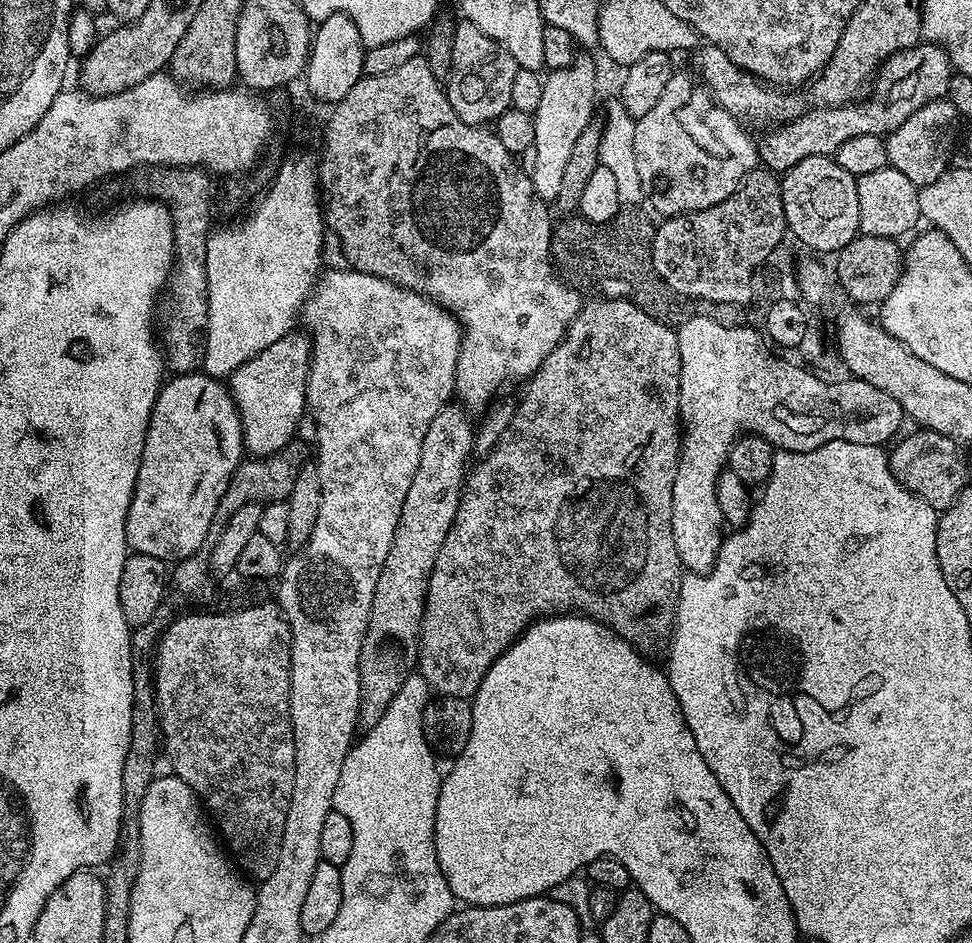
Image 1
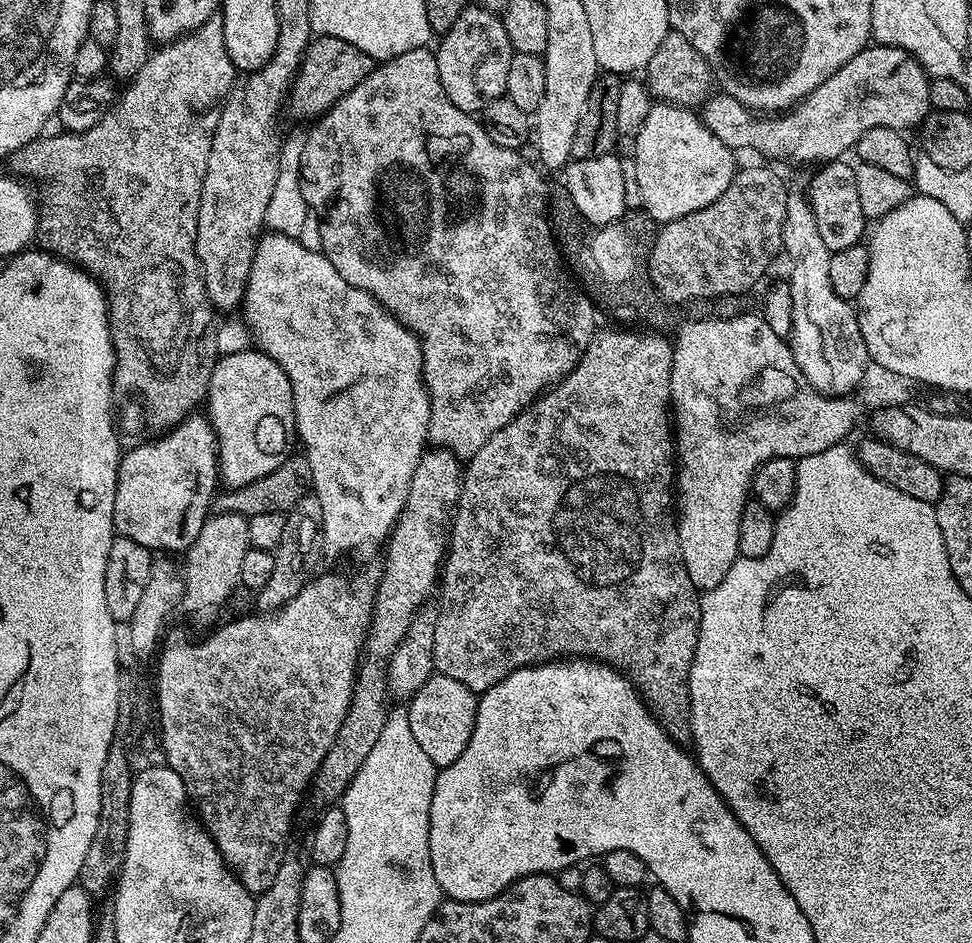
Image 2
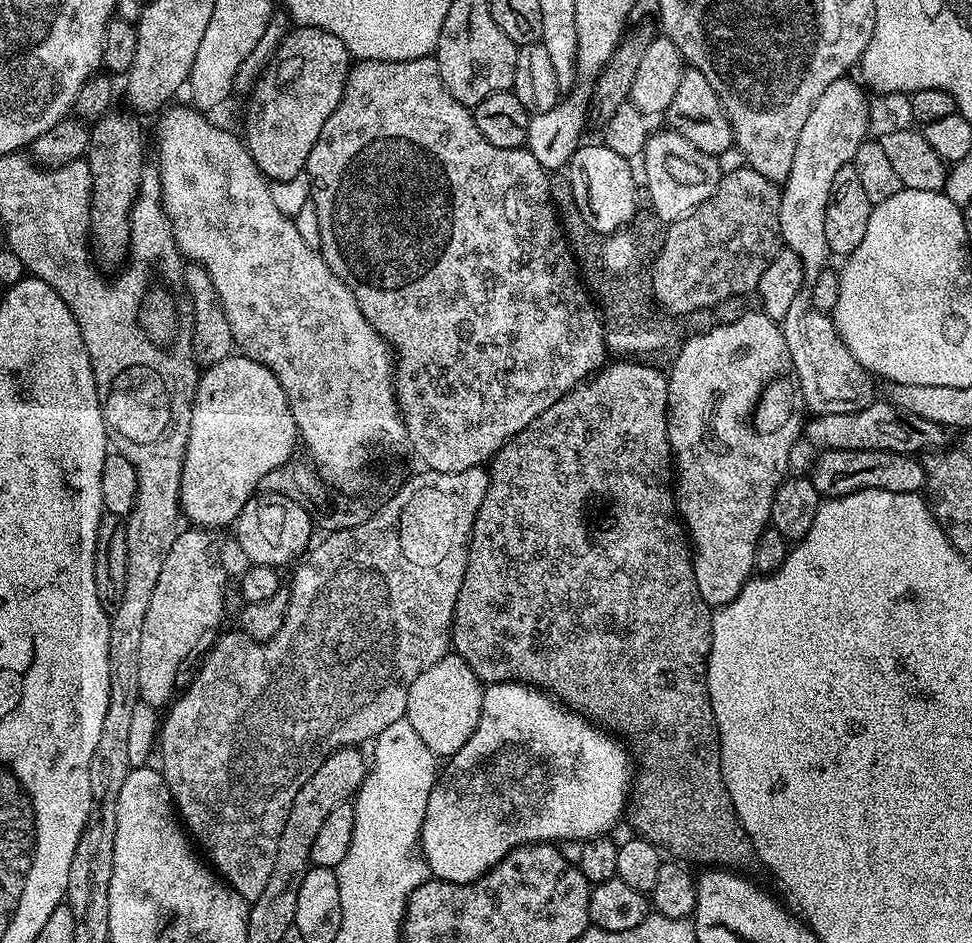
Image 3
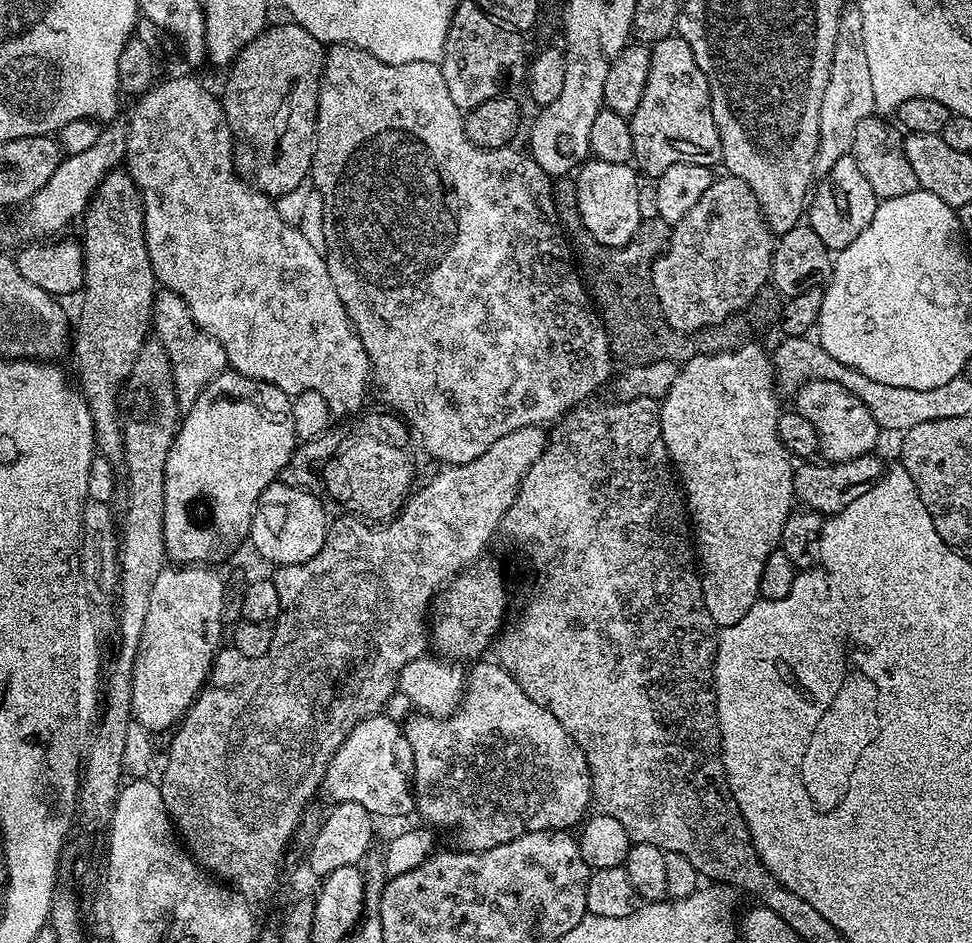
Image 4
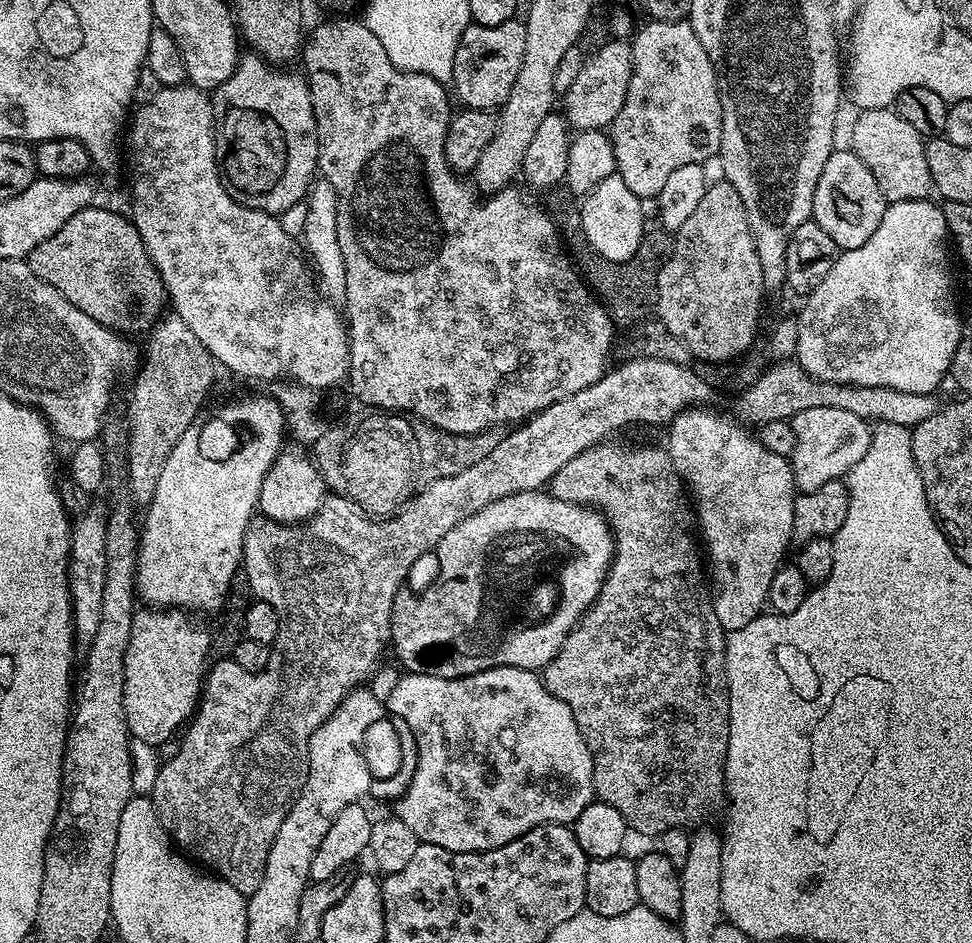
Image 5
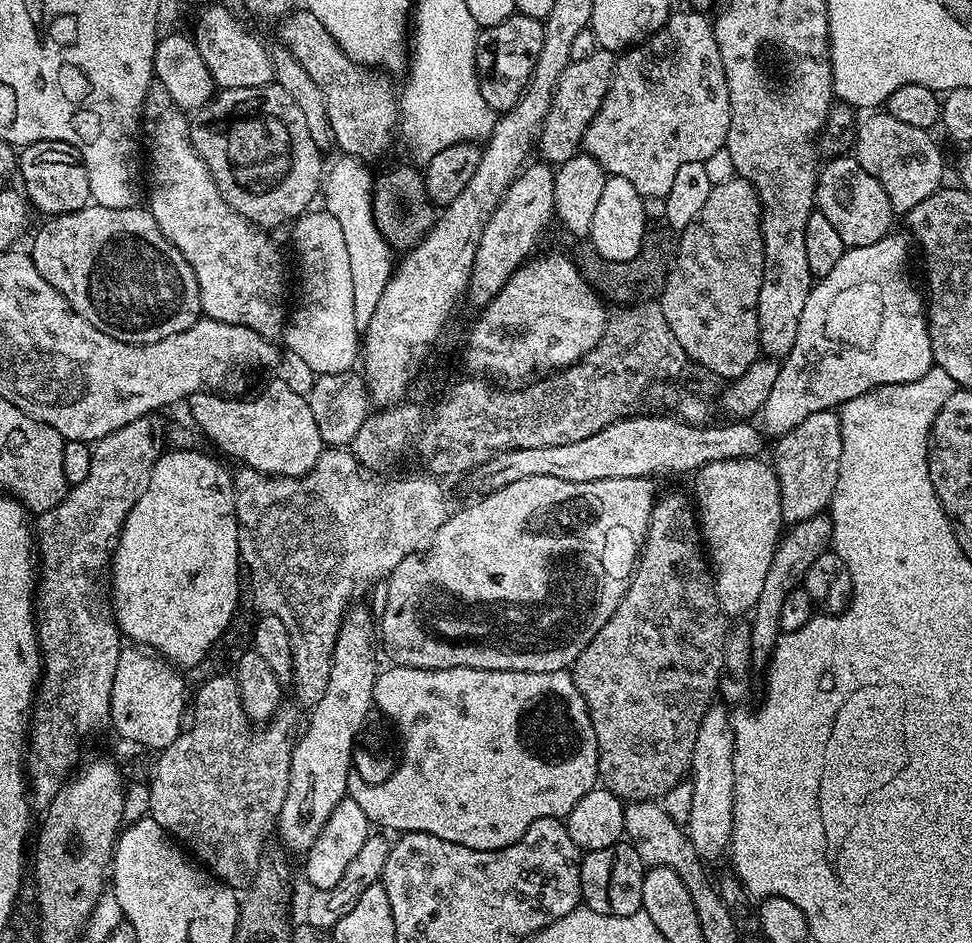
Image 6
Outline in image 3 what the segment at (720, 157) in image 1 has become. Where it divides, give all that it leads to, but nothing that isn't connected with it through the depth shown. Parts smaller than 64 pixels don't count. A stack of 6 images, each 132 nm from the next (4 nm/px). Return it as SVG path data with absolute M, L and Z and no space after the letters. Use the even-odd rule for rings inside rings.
M671 130L663 131L653 131L649 135L642 157L642 180L648 183L651 211L662 221L671 222L686 218L695 208L702 206L706 198L715 194L720 184L722 167L717 157L698 150L698 146L690 143L685 136Z

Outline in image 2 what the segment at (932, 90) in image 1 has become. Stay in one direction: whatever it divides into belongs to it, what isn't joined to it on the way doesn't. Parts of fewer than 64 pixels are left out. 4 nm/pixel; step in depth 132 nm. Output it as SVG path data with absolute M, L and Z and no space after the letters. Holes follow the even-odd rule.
M873 43L863 48L846 66L842 66L818 90L814 90L805 100L800 100L793 108L783 114L757 114L746 107L738 98L720 90L708 97L702 105L702 119L714 138L722 138L727 148L753 148L772 160L781 160L784 164L812 164L841 159L844 151L855 149L858 138L866 134L866 130L874 130L874 126L899 128L901 130L915 129L923 124L929 112L933 111L930 102L930 79L924 67L906 50L895 48L889 44Z

